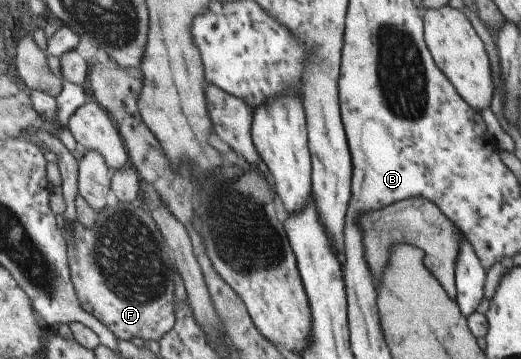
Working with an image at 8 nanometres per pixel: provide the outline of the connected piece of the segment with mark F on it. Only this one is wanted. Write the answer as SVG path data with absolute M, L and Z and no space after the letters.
M137 198L132 202L105 205L96 212L96 220L90 228L84 228L78 220L74 220L70 226L66 224L66 220L58 220L63 224L62 236L66 244L70 280L80 308L92 314L118 340L126 342L131 338L140 338L146 342L159 342L166 332L172 330L175 321L174 267L164 238L154 220L144 212L141 205L142 202Z

